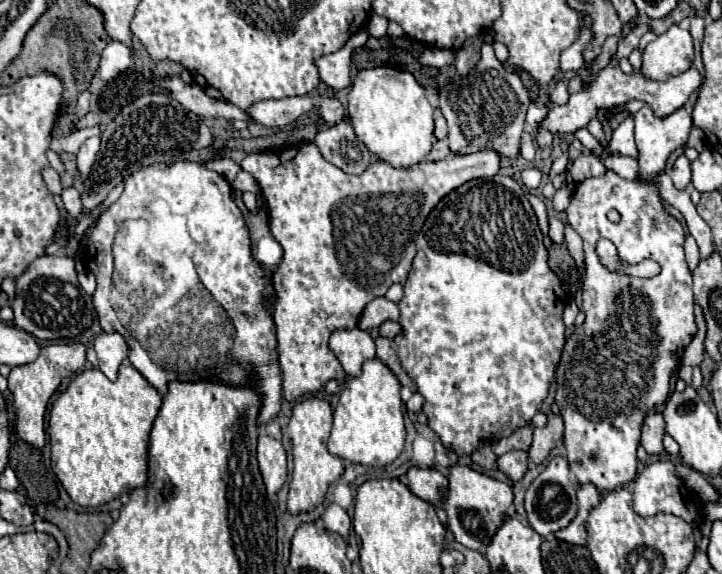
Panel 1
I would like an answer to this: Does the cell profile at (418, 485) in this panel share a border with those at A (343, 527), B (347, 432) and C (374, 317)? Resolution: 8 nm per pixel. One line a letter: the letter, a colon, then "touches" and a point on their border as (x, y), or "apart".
A: apart
B: apart
C: apart

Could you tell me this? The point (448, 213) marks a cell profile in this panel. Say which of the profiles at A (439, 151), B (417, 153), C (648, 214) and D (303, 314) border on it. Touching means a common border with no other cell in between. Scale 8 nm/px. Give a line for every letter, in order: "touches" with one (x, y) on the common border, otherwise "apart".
A: apart
B: apart
C: touches (559, 360)
D: touches (432, 210)

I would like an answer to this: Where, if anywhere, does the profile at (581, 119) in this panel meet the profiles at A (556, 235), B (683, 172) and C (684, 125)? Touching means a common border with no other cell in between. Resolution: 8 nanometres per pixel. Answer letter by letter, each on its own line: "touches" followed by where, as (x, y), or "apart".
A: apart
B: apart
C: touches (663, 116)

